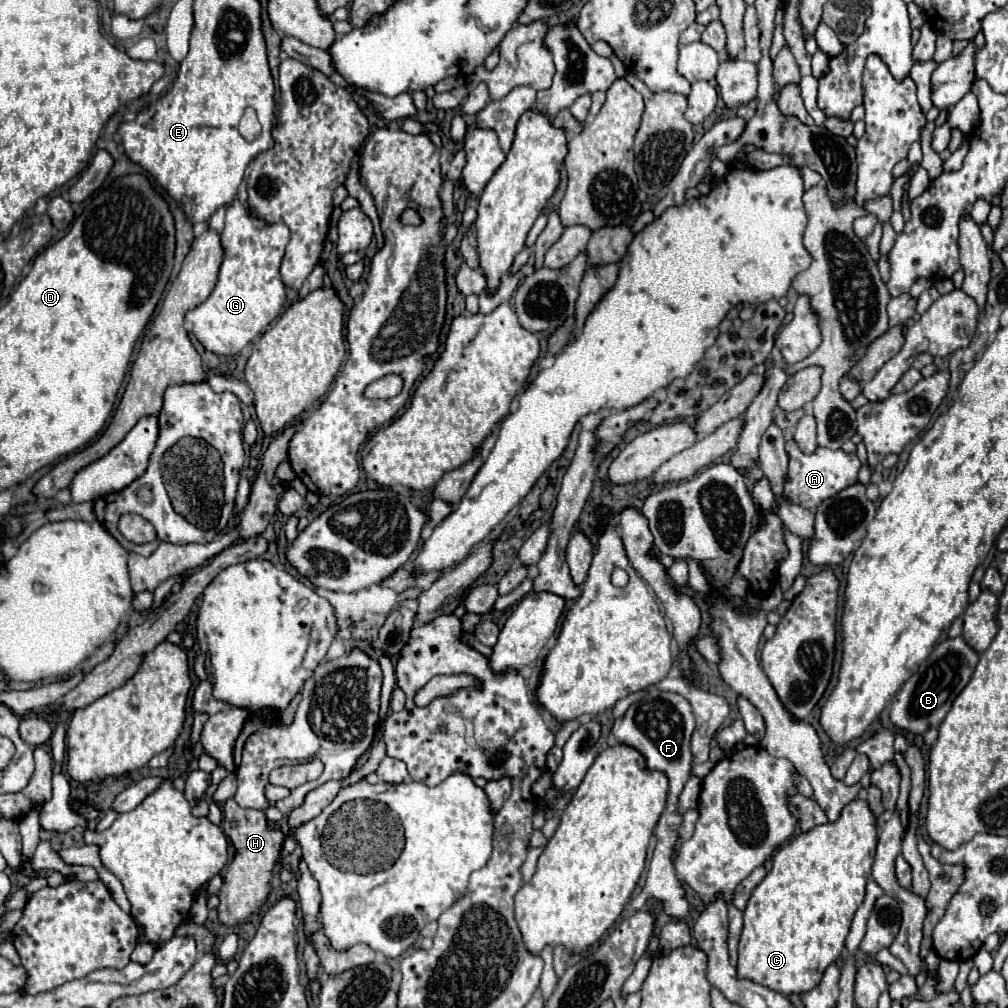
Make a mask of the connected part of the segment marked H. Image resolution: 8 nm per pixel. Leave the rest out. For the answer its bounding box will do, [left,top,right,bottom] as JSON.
[217,799,285,925]

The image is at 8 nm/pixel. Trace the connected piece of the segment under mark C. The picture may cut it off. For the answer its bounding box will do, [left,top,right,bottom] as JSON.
[737,799,877,995]

